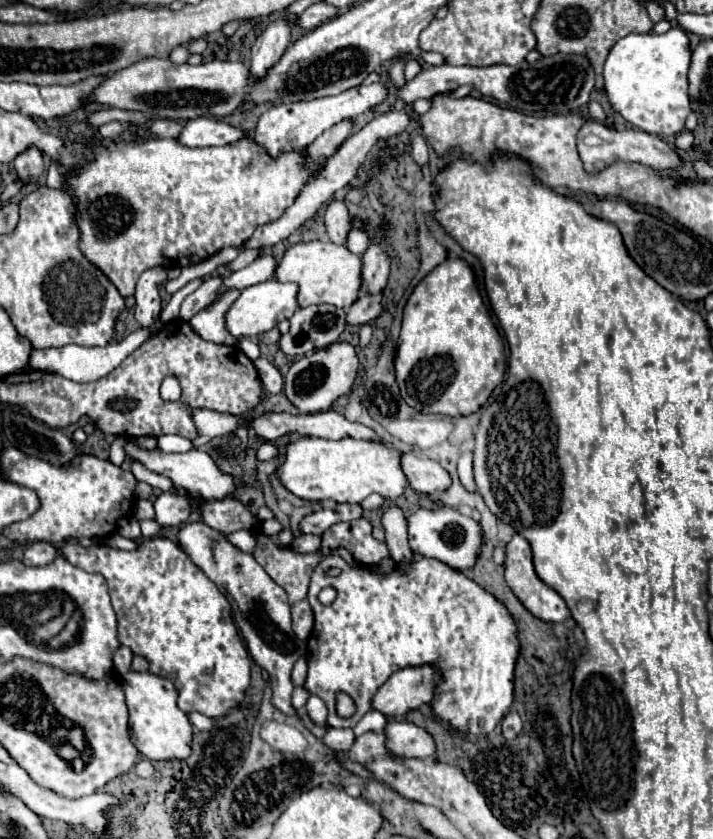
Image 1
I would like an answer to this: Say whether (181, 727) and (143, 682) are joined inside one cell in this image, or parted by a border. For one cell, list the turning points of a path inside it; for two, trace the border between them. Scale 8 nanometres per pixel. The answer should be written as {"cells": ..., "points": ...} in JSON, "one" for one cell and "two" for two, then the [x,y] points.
{"cells":"one","points":[[160,714]]}

